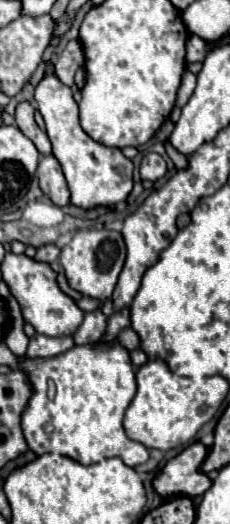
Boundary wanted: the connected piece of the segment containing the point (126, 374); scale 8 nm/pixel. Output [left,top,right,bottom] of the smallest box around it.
[16,340,148,468]

